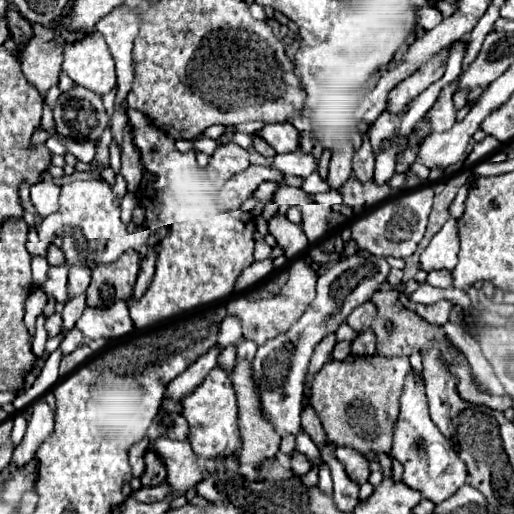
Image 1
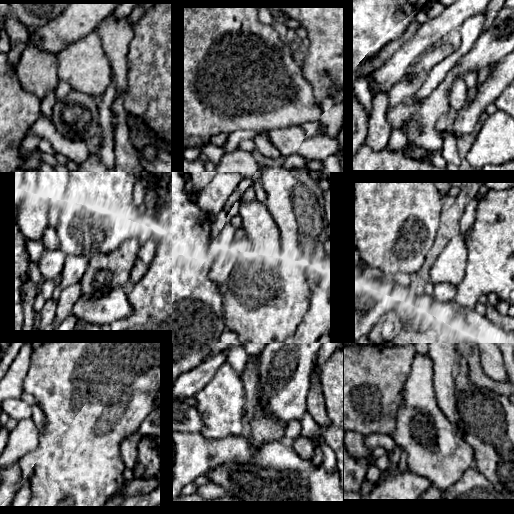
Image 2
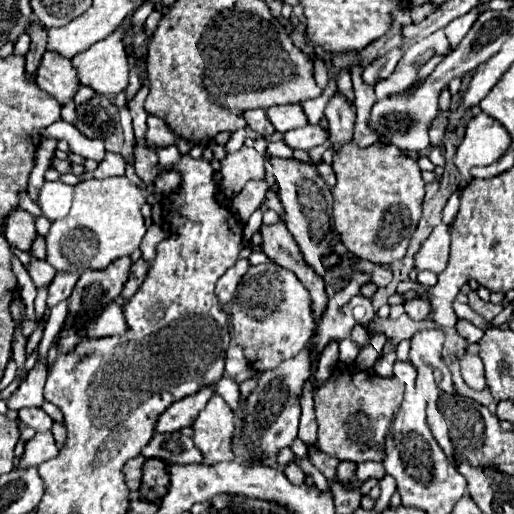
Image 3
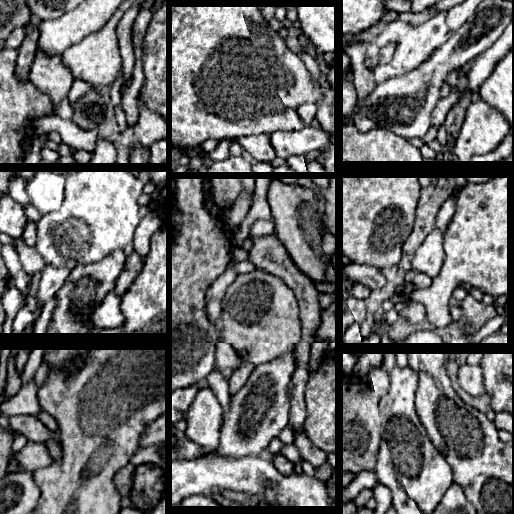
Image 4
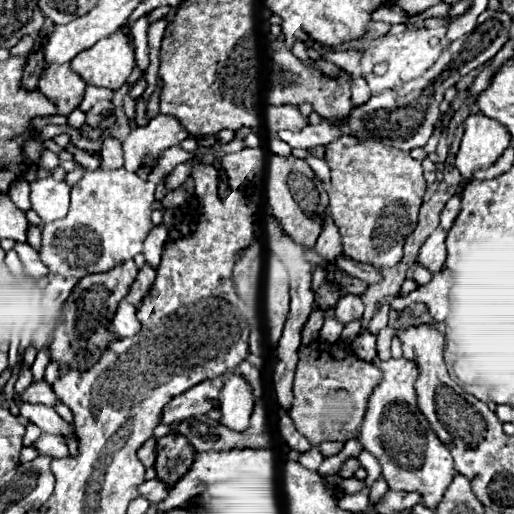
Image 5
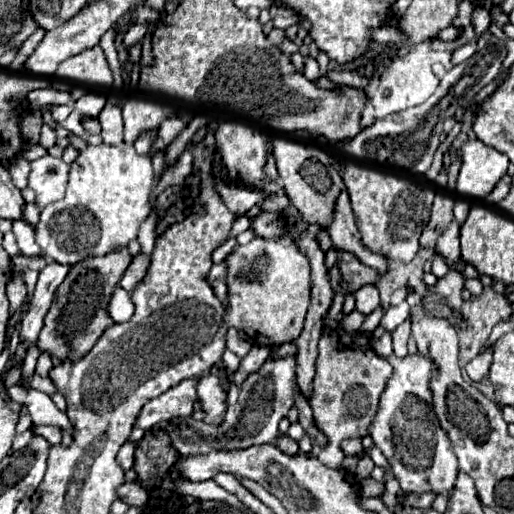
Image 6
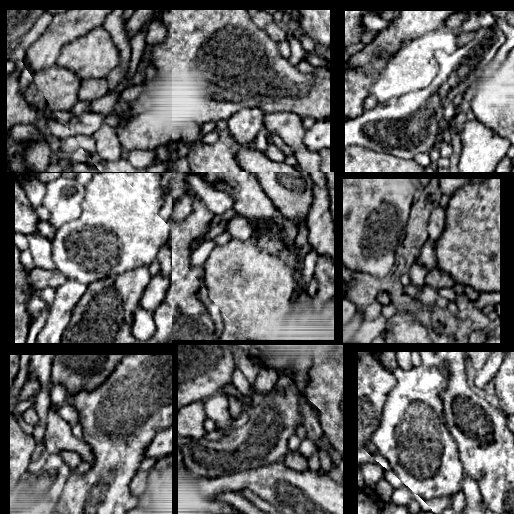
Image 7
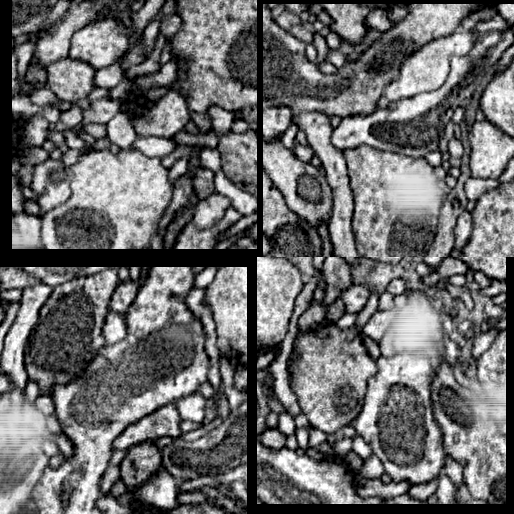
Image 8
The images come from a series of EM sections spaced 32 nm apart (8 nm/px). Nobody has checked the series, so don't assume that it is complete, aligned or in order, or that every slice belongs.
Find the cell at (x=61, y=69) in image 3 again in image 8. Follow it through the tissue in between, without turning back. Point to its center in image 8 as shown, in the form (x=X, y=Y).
(x=72, y=80)

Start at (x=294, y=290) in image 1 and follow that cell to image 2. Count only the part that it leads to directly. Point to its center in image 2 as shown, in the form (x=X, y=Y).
(x=265, y=305)

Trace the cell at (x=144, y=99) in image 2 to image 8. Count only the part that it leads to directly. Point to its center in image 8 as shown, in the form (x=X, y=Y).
(x=240, y=48)

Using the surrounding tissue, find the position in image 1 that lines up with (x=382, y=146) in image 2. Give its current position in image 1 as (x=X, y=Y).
(x=370, y=173)

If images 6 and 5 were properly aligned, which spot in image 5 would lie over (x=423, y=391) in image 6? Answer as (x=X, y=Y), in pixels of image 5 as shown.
(x=410, y=392)

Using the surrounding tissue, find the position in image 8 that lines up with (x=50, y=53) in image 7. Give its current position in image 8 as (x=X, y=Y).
(x=62, y=42)

